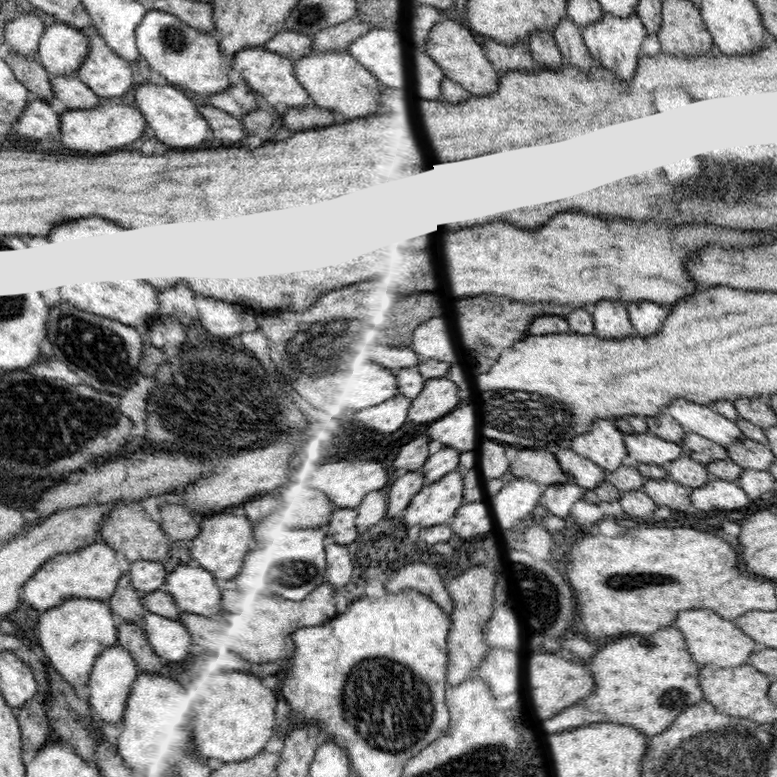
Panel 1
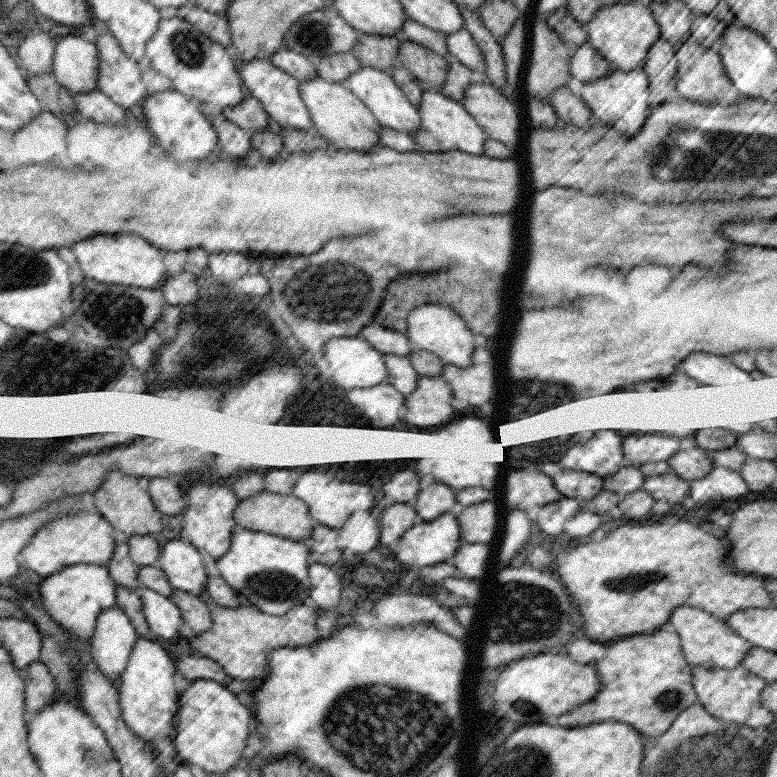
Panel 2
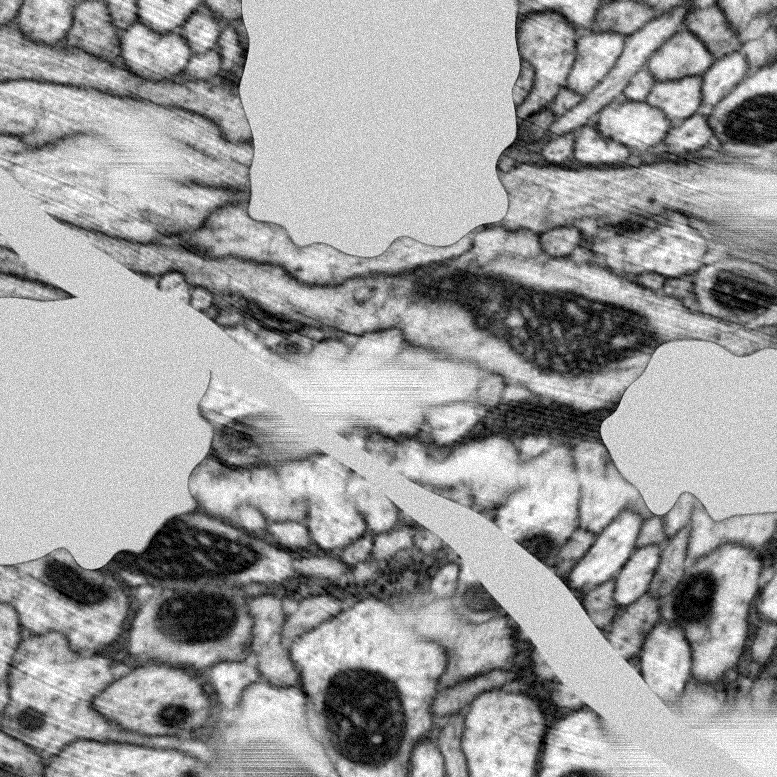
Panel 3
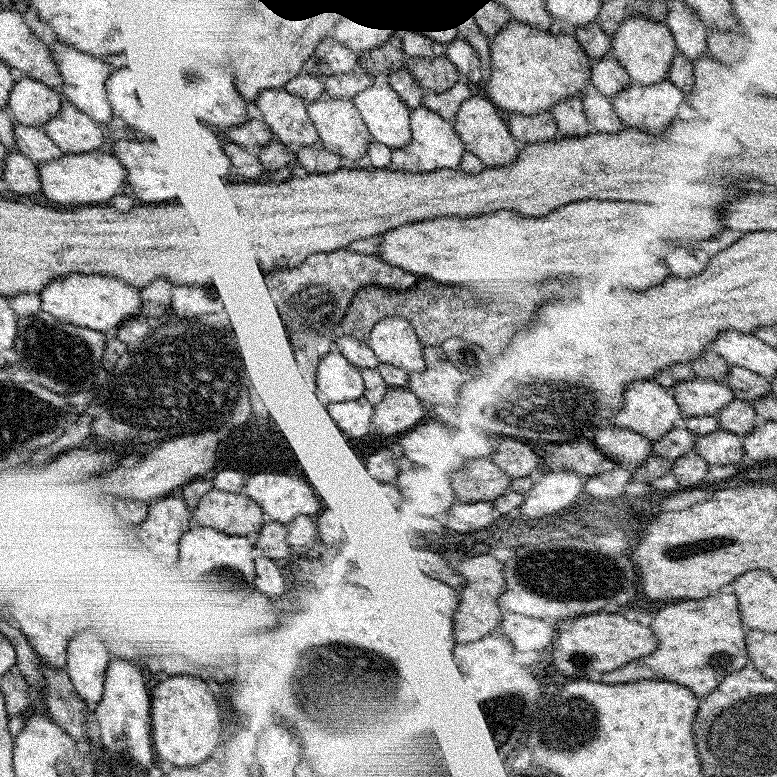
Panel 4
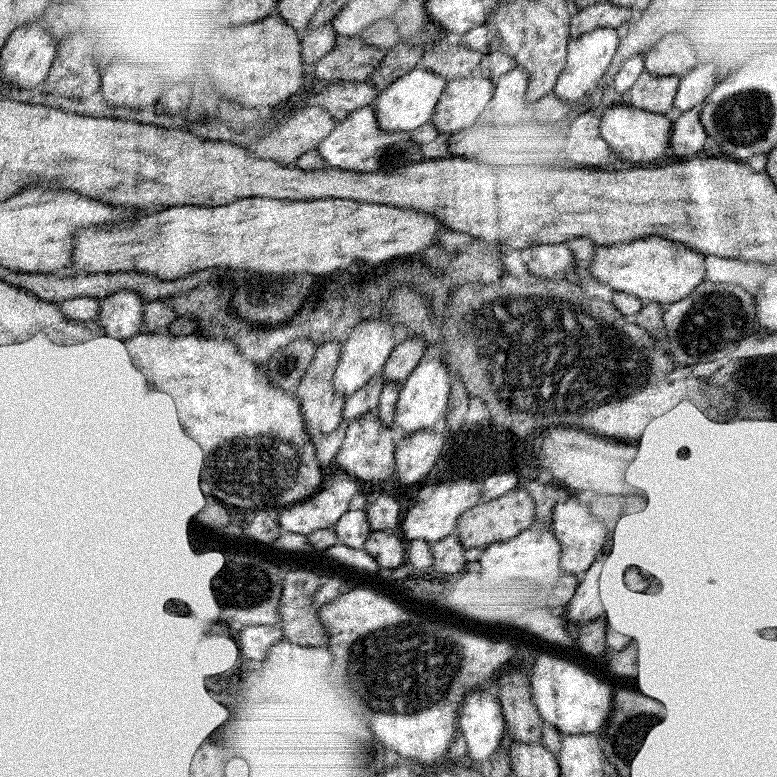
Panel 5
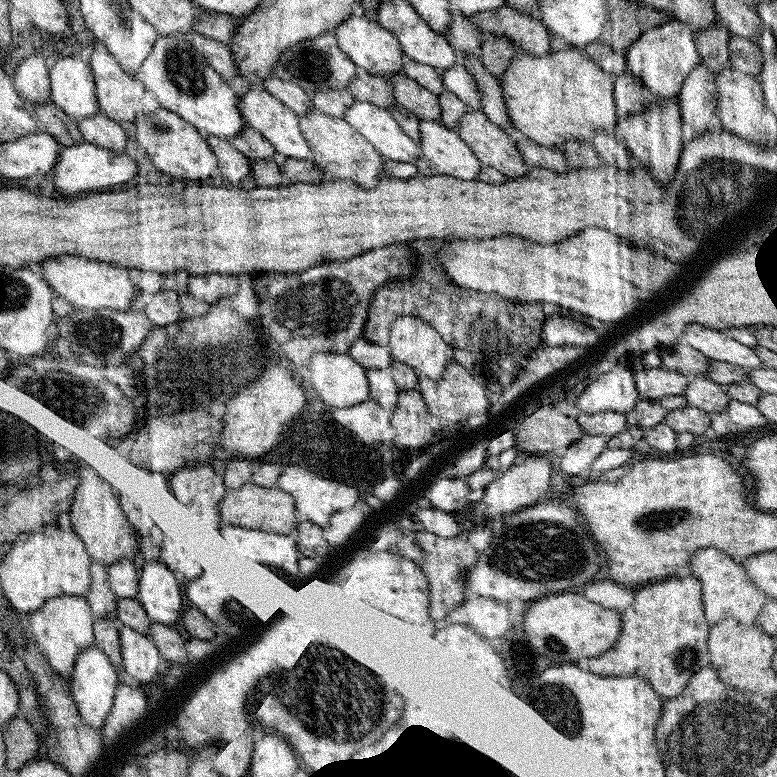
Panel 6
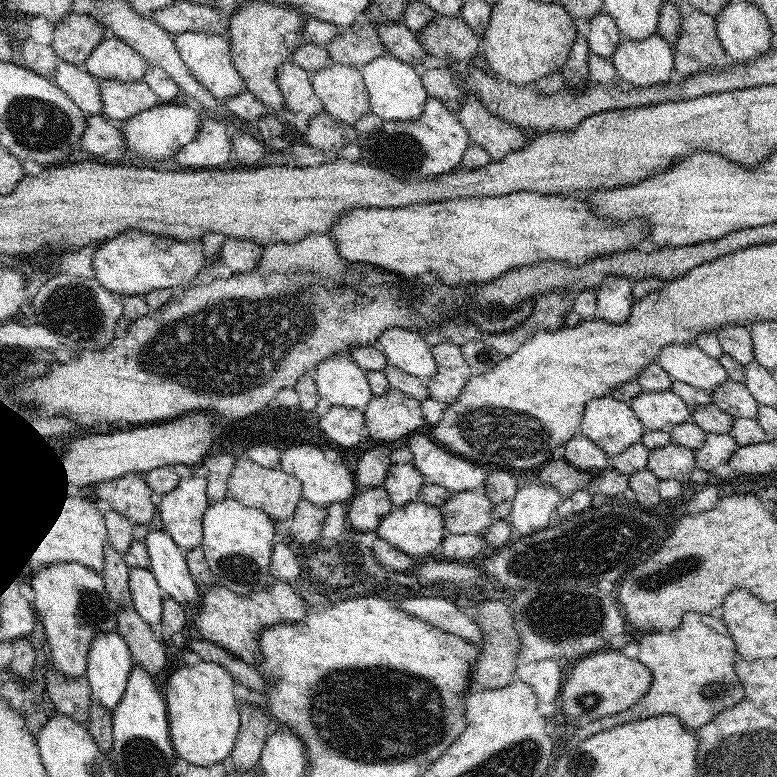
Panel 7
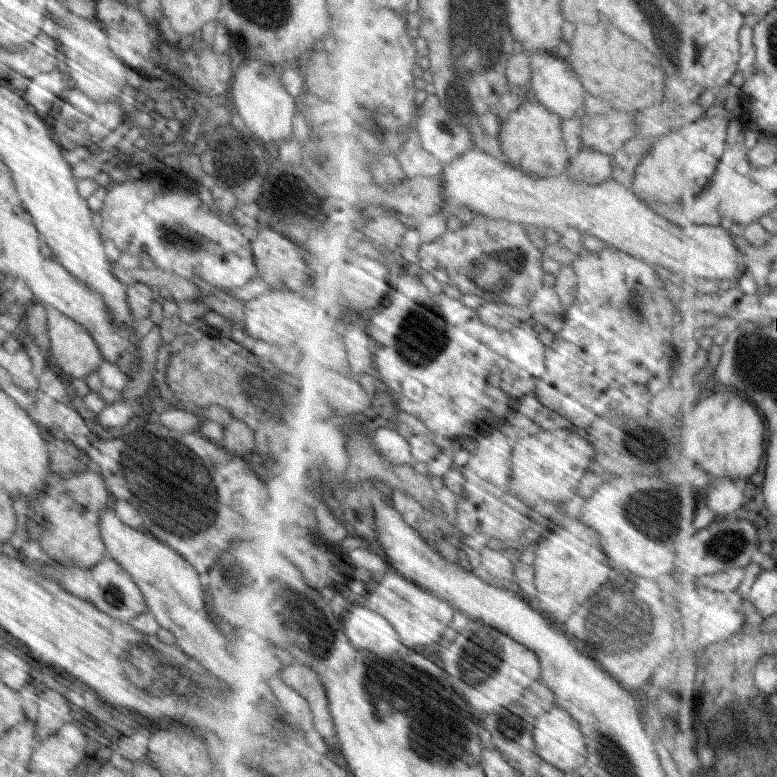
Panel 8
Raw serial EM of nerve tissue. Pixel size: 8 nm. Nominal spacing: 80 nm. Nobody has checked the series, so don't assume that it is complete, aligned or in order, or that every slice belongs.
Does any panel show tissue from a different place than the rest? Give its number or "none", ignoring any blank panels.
8

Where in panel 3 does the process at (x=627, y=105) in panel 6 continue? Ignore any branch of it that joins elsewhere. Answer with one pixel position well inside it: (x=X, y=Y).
(x=199, y=32)

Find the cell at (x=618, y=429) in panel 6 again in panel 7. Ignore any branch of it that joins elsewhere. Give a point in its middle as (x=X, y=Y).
(x=587, y=456)

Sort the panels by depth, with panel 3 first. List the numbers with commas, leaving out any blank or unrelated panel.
3, 7, 5, 4, 1, 2, 6

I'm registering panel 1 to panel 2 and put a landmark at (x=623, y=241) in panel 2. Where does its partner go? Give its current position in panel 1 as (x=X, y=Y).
(x=624, y=277)

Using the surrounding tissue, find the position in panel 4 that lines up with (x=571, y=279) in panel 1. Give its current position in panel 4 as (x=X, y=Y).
(x=581, y=260)

